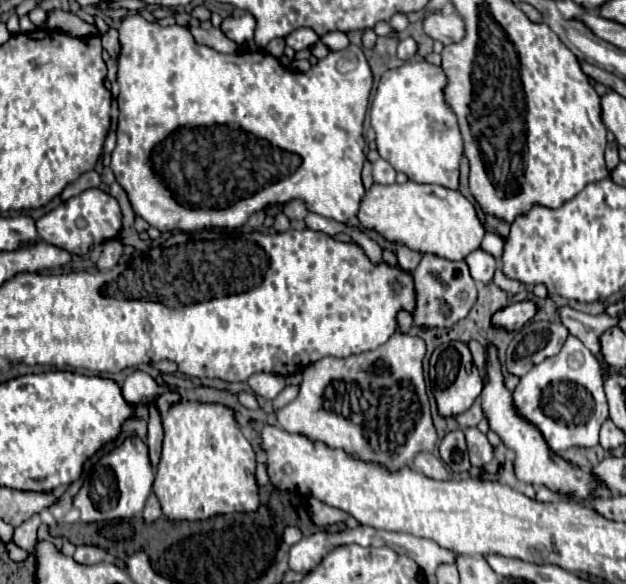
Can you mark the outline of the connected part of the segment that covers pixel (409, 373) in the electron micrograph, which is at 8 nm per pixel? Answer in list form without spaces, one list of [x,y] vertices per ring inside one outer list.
[[[397,332],[387,340],[387,344],[379,346],[373,352],[363,352],[349,358],[323,358],[319,362],[313,362],[303,370],[303,386],[297,398],[277,414],[277,422],[291,434],[303,434],[311,442],[323,442],[329,448],[341,448],[353,458],[379,464],[389,472],[397,472],[405,466],[413,468],[415,454],[433,452],[437,440],[431,422],[429,400],[425,394],[421,366],[423,356],[425,342],[421,338]]]

